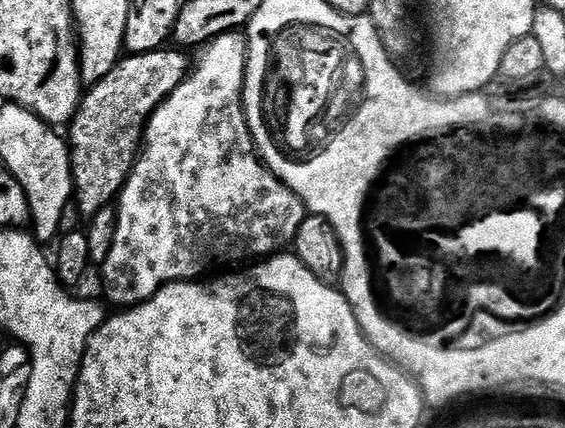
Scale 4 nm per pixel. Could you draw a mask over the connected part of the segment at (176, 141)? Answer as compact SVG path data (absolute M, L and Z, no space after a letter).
M235 32L221 34L211 42L205 43L203 52L196 58L196 65L191 69L180 88L172 92L172 96L165 98L156 108L154 115L150 117L150 123L146 126L144 145L141 147L138 161L134 163L133 170L126 177L126 183L122 186L122 193L116 199L118 219L116 220L116 240L112 244L112 252L108 254L108 260L101 263L102 278L106 281L105 301L111 302L114 308L129 308L140 302L146 302L160 288L164 288L169 282L192 282L207 277L206 270L214 270L217 266L222 268L234 268L239 264L250 264L255 260L265 260L273 255L283 253L287 248L293 247L294 237L300 232L300 224L308 216L306 205L286 185L264 165L254 144L254 138L248 128L246 109L242 107L242 93L246 83L246 57L250 43L247 42L245 33Z

